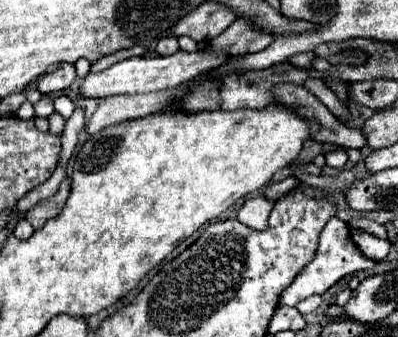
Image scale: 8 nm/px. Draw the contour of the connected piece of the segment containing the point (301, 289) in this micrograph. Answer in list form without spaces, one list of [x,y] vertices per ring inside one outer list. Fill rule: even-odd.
[[[329,219],[329,223],[323,227],[321,231],[321,237],[319,237],[319,247],[317,247],[317,253],[315,253],[315,259],[311,263],[305,265],[305,269],[297,275],[297,279],[285,289],[285,295],[281,295],[279,299],[279,305],[287,305],[287,307],[295,307],[299,301],[315,295],[315,293],[325,293],[333,283],[337,283],[339,279],[343,279],[345,275],[351,275],[355,271],[361,271],[361,269],[373,269],[377,261],[365,257],[357,245],[353,243],[351,239],[351,231],[347,227],[345,221],[341,219]]]

